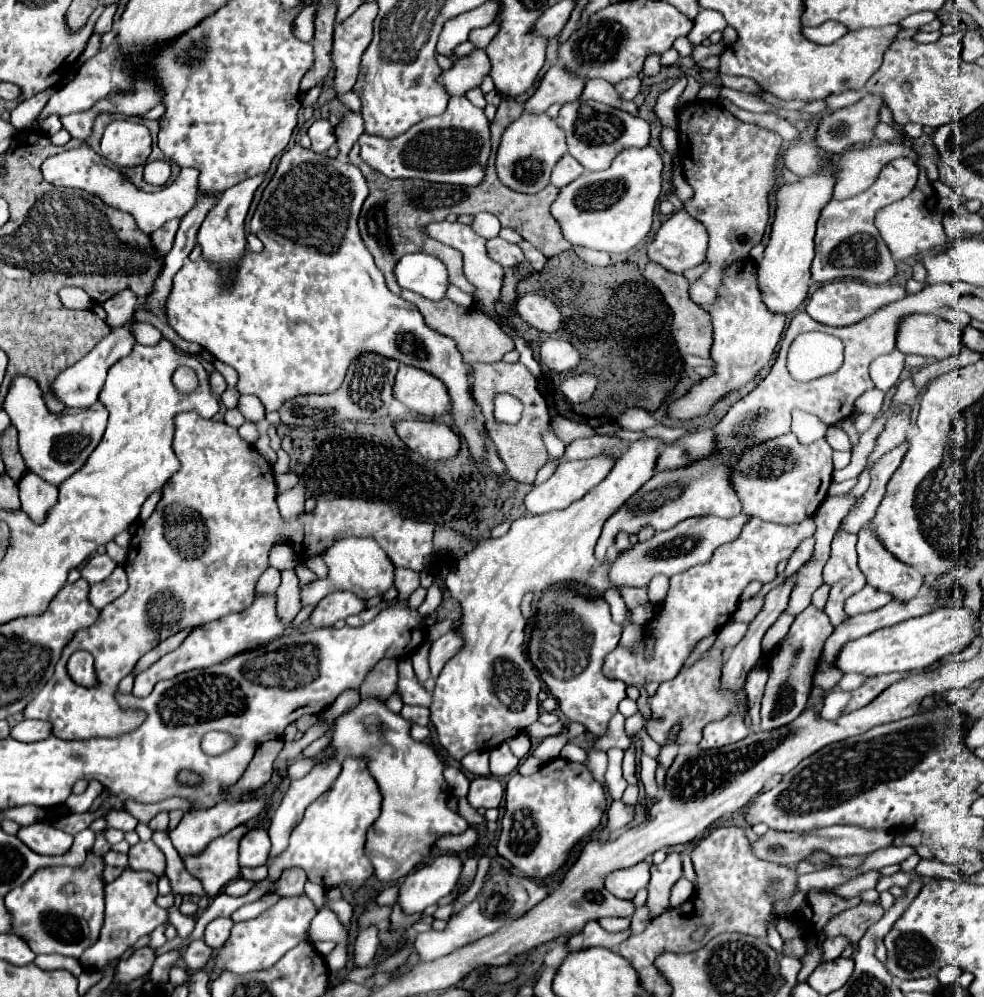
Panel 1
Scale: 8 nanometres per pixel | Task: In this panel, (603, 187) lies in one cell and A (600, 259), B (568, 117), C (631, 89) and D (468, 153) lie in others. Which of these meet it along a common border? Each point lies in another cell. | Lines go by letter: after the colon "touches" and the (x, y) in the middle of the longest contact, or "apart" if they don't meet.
A: touches (594, 249)
B: touches (615, 157)
C: apart
D: apart

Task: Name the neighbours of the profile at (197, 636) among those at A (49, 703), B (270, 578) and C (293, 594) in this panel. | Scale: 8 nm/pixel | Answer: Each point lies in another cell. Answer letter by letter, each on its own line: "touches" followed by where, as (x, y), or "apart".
A: touches (226, 614)
B: touches (265, 595)
C: touches (277, 613)

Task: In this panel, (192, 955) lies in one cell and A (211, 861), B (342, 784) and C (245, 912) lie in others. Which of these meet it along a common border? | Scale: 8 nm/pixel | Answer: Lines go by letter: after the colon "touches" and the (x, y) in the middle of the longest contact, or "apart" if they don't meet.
A: apart
B: touches (191, 942)
C: apart

